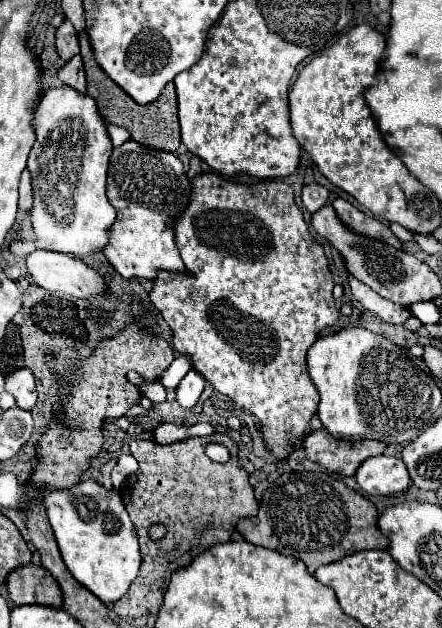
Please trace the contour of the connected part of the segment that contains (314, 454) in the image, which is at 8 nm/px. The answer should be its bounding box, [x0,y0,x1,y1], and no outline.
[303,429,387,477]

